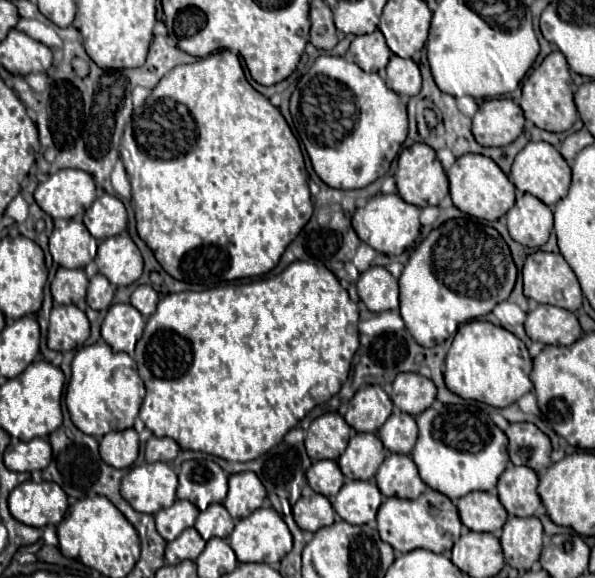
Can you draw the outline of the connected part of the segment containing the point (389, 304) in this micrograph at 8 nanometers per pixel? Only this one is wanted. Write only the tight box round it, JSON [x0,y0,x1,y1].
[358,266,398,312]

